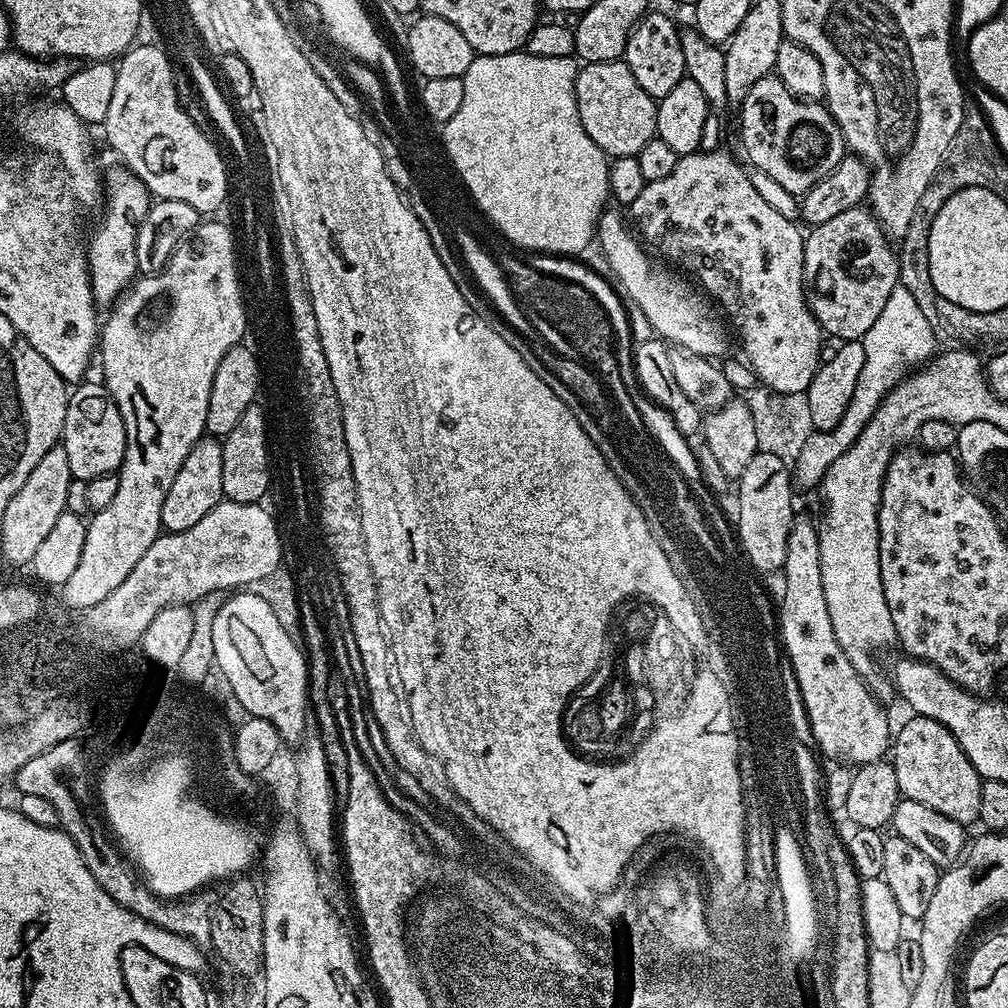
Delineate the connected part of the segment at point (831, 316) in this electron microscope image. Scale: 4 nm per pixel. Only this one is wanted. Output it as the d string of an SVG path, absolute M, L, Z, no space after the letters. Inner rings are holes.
M861 206L845 210L843 214L837 214L835 218L830 218L830 222L822 222L815 225L805 235L804 238L804 296L808 300L808 309L814 314L814 318L819 322L821 329L825 333L828 332L832 336L837 336L837 341L858 340L863 341L865 334L870 330L870 326L874 326L874 322L878 322L878 314L882 314L882 306L886 306L886 298L890 298L890 290L894 290L898 286L900 278L900 261L897 253L890 245L889 237L885 236L884 231L880 229L880 223L872 215L867 207Z

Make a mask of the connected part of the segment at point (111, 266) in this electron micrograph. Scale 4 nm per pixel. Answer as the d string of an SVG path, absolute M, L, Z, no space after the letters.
M115 166L109 172L105 171L102 176L102 192L106 197L106 207L95 225L88 242L88 273L92 279L92 299L100 306L111 306L120 299L121 292L137 279L136 267L136 235L141 222L146 218L150 207L150 193L148 188L130 169L123 166Z

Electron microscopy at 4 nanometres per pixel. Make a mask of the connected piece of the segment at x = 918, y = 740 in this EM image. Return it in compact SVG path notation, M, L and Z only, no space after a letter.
M913 715L911 719L901 726L897 736L895 733L890 748L890 763L894 766L894 774L898 774L901 797L922 802L922 806L946 814L946 818L954 818L959 824L971 825L971 820L978 817L982 781L970 758L966 758L954 734L950 734L946 726L934 722L934 718Z

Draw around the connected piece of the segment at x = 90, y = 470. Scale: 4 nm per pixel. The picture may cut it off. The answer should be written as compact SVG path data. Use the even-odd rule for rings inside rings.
M100 382L88 383L81 383L71 389L62 433L66 459L70 461L72 479L76 482L89 482L100 476L113 475L124 461L128 441L122 414L108 389Z

